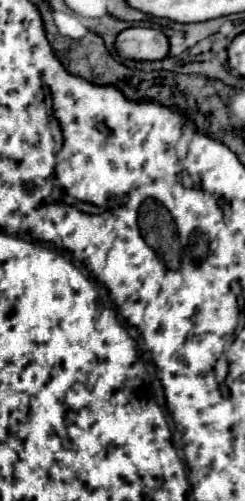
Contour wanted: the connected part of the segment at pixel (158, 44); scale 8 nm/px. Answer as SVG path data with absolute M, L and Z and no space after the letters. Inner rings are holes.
M128 28L118 34L116 52L128 60L162 60L168 54L168 38L154 28Z

